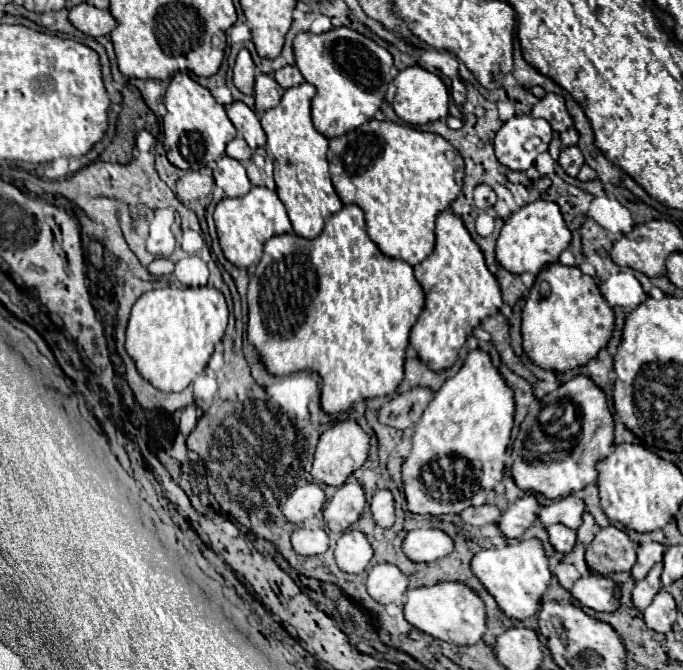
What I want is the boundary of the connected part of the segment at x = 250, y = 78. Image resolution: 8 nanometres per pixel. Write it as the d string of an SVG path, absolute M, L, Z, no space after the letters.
M241 48L235 60L235 68L233 68L233 82L237 86L239 92L243 94L253 94L253 86L255 86L255 64L251 60L251 54L247 48Z

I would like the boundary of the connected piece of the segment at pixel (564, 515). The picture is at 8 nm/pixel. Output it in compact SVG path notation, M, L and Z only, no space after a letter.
M567 496L567 498L553 502L551 506L543 506L539 510L537 518L539 518L539 524L543 524L543 526L565 524L565 526L577 530L581 524L583 512L585 512L585 502L577 496Z

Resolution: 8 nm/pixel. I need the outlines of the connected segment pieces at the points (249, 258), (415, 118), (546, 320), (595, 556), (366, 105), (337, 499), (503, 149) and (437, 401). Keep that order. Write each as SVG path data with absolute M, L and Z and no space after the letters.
M253 186L249 194L241 198L223 198L217 204L213 218L215 218L219 244L221 244L225 258L239 268L247 268L261 260L265 240L269 240L275 234L291 232L287 210L283 202L277 198L277 192L263 188L263 186Z
M411 66L401 70L393 84L397 88L393 110L403 122L427 124L449 114L449 92L437 74Z
M553 262L537 274L523 306L523 350L541 368L557 372L573 370L593 360L607 346L613 334L613 320L613 310L591 276L575 266Z
M607 526L599 528L595 540L587 546L585 560L587 566L603 576L613 572L631 570L635 564L637 544L619 528Z
M333 28L325 34L301 32L293 40L295 64L303 78L317 88L311 102L315 128L325 138L341 136L375 116L393 80L393 56L371 38L351 30Z
M345 482L323 510L325 524L333 532L345 532L359 520L365 508L365 492L357 482Z
M521 114L521 116L515 116L511 120L507 120L503 124L503 128L497 132L495 136L495 154L497 154L497 160L501 164L505 164L507 168L511 170L527 170L529 166L533 166L537 154L545 152L549 142L551 142L551 126L547 124L547 120L543 118L531 118L527 114Z
M481 348L469 352L461 370L445 380L425 408L413 434L413 452L403 464L403 486L407 506L415 514L461 514L469 506L483 506L489 492L501 482L505 472L505 454L511 440L515 416L515 394L503 380L491 358Z

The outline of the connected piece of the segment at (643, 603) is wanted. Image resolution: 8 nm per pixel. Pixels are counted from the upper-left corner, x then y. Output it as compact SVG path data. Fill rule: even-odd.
M655 564L649 574L639 580L633 588L633 604L639 608L639 610L645 610L651 600L661 592L661 572L663 572L663 564Z

